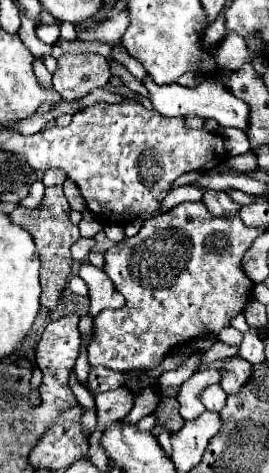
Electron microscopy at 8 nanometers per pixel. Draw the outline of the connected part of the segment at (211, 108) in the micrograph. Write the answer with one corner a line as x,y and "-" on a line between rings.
151,77
145,79
143,83
149,93
151,93
151,103
155,105
155,109
161,115
167,117
183,117
183,115
199,115
203,119
215,119
221,127
237,127
237,129
247,129
249,127
249,105
243,99
237,99
235,95
231,95
221,81
217,79
203,79
199,87
195,89
187,89
181,87
179,83
171,83
171,85
157,85
151,81

